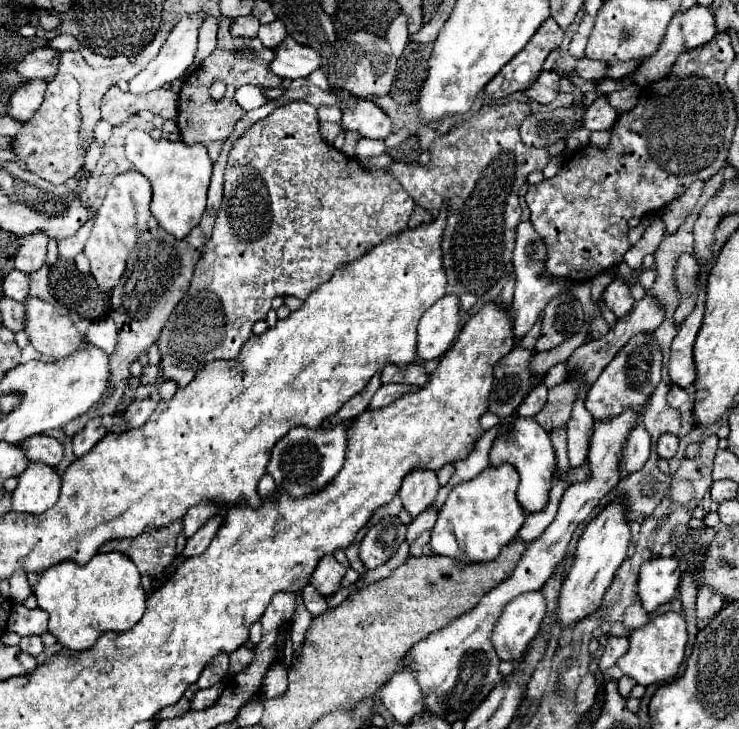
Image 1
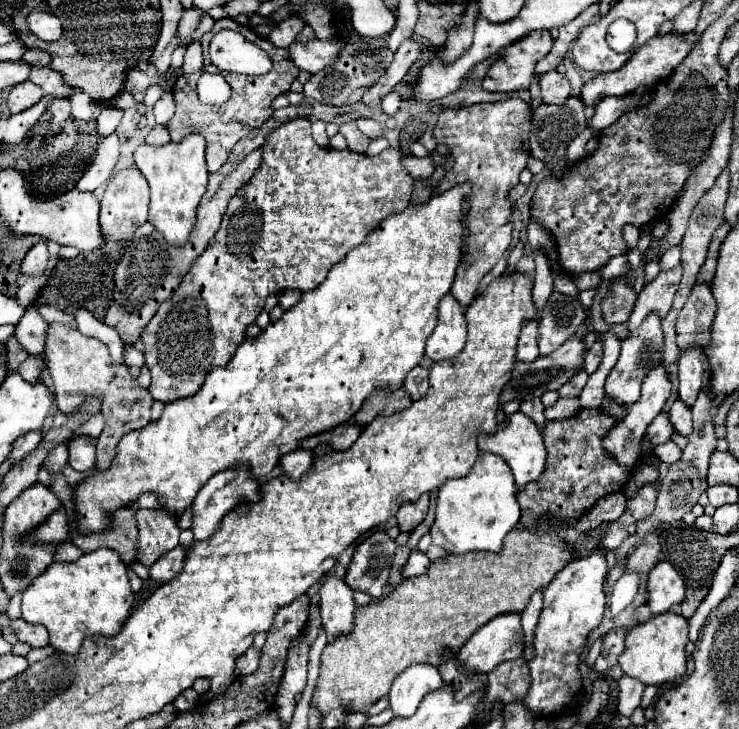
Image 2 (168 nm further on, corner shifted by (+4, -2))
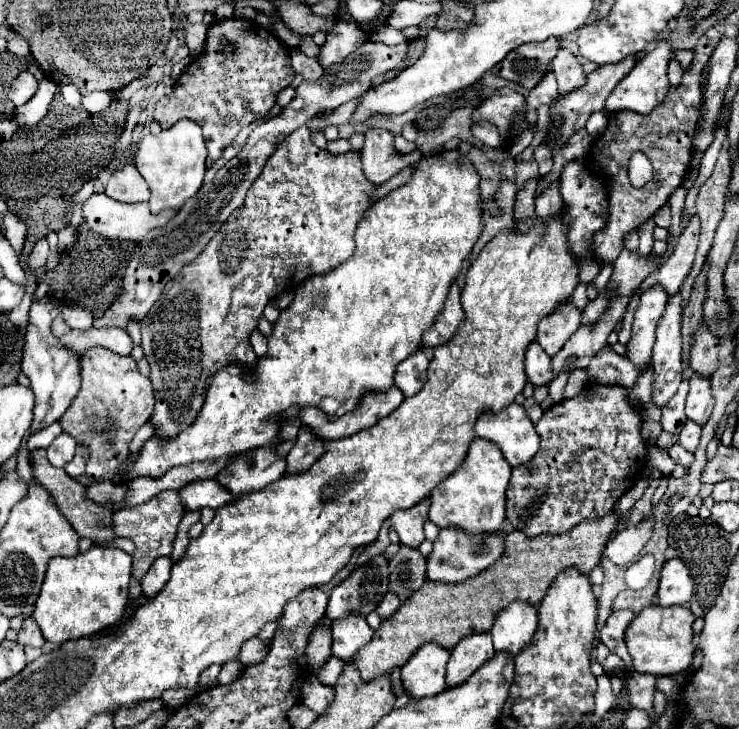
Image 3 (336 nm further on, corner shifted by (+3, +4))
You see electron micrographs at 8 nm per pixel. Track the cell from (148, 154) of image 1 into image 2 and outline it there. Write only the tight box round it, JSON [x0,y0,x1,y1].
[133,135,209,247]

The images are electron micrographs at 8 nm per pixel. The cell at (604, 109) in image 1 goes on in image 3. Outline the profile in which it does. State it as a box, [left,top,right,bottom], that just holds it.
[606,39,672,115]

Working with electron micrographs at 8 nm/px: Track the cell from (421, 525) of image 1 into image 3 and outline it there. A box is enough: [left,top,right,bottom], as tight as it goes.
[378,593,400,619]

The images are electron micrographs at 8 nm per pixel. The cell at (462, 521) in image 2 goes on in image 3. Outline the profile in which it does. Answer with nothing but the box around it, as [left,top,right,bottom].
[428,437,510,533]

